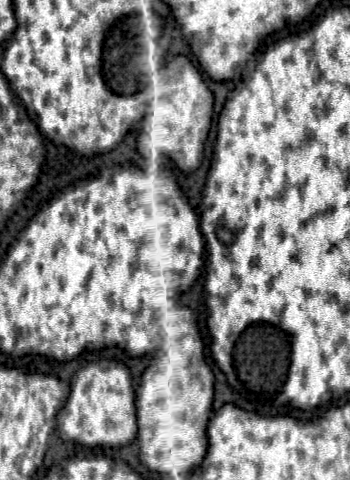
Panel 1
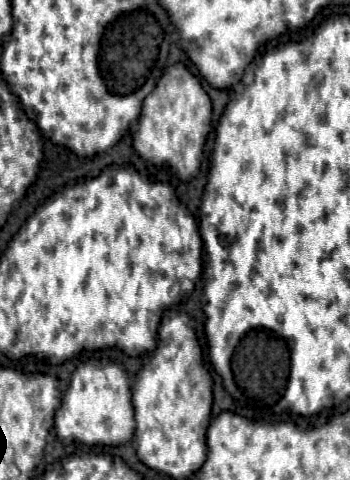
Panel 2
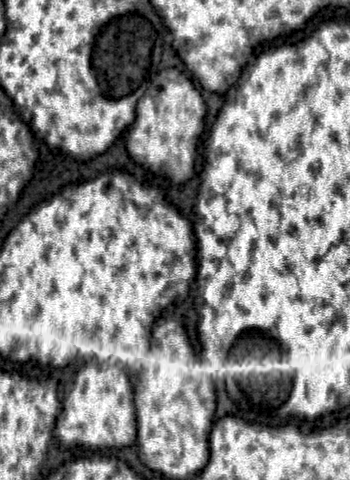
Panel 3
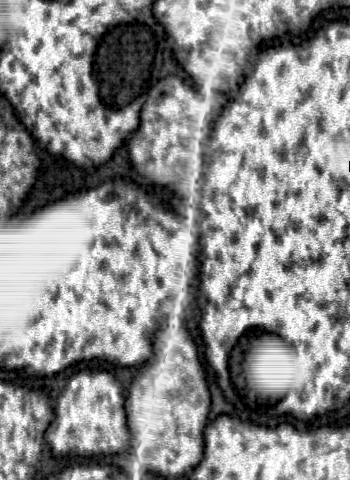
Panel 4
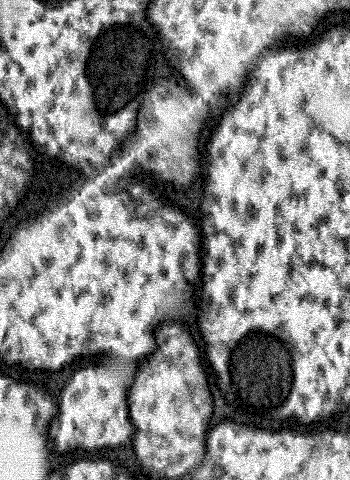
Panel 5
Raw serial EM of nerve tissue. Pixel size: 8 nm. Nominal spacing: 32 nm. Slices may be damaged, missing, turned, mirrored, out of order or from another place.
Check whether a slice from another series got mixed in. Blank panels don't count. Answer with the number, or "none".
none

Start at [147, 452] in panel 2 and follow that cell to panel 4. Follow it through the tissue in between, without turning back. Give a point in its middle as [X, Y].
[168, 401]

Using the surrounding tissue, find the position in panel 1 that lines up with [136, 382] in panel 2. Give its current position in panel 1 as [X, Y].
[137, 386]

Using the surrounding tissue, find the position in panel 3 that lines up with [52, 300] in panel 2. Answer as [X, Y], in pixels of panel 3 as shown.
[48, 300]

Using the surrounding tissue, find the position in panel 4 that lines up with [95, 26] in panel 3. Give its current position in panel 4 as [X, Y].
[98, 30]

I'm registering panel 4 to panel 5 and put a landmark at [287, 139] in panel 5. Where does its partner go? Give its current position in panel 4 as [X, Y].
[283, 139]

